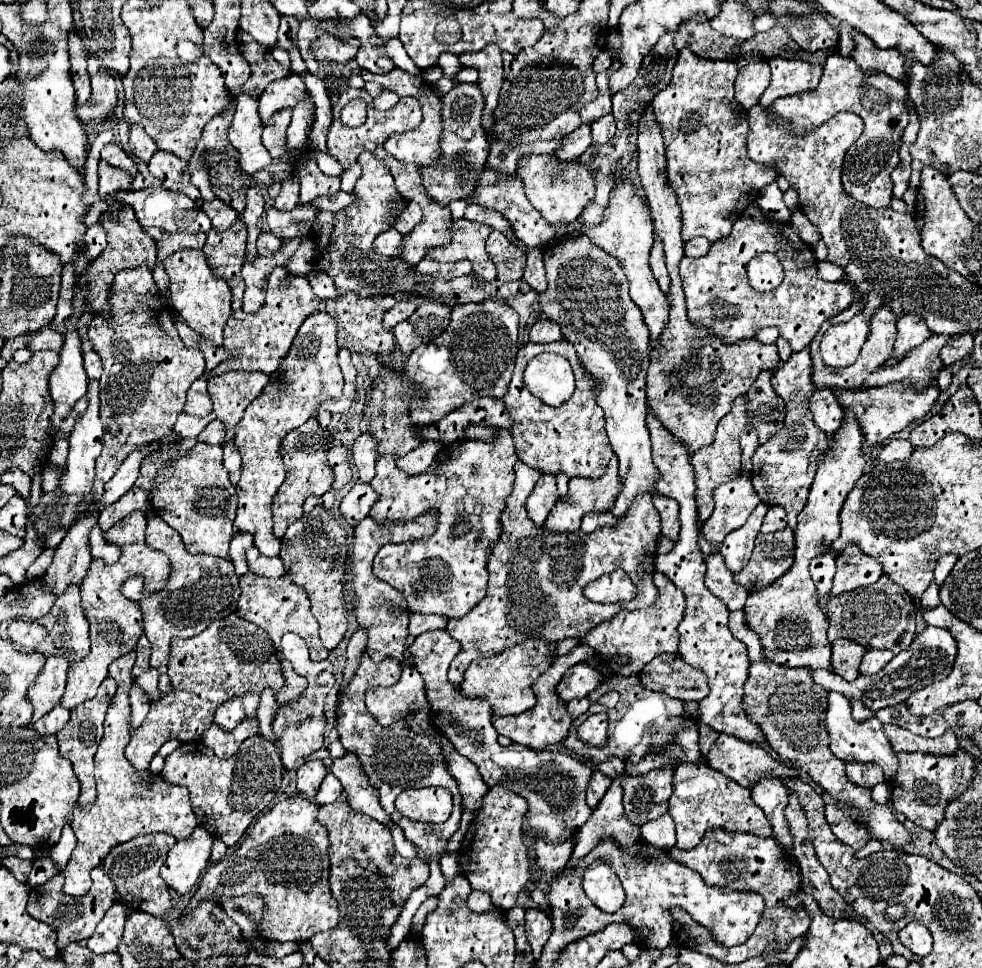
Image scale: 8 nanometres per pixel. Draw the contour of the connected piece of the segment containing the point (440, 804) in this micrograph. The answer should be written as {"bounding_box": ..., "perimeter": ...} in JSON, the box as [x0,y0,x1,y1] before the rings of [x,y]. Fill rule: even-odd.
{"bounding_box":[395,787,452,822],"perimeter":[[[442,787],[419,788],[419,790],[403,790],[395,800],[395,808],[401,816],[411,818],[415,822],[445,822],[452,809],[452,795]]]}

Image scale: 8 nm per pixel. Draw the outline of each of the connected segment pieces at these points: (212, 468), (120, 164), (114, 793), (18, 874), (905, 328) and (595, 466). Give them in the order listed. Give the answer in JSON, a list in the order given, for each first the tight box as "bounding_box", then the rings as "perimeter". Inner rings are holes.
[{"bounding_box":[135,444,237,558],"perimeter":[[[195,444],[185,456],[173,456],[173,446],[163,446],[159,452],[143,460],[135,486],[147,491],[151,508],[171,528],[175,528],[191,554],[211,554],[229,558],[229,542],[235,534],[233,520],[237,510],[237,492],[223,468],[223,448],[209,444]],[[171,466],[171,478],[153,486],[158,470]]]},{"bounding_box":[101,142,137,176],"perimeter":[[[109,142],[109,144],[101,150],[101,158],[103,158],[105,162],[109,162],[111,166],[115,166],[115,168],[127,170],[131,176],[137,174],[135,162],[133,162],[133,160],[125,154],[125,150],[123,150],[119,144],[115,144],[115,142]]]},{"bounding_box":[63,652,197,896],"perimeter":[[[135,652],[123,654],[109,666],[109,676],[117,682],[117,694],[105,718],[105,734],[99,742],[95,754],[95,782],[97,782],[97,800],[89,812],[83,812],[79,806],[73,810],[71,826],[77,836],[77,846],[63,870],[65,884],[63,892],[69,896],[85,896],[91,888],[89,872],[103,862],[103,858],[117,846],[141,834],[167,832],[177,840],[189,838],[197,828],[197,818],[191,810],[189,790],[165,782],[161,776],[153,776],[149,770],[135,770],[131,762],[123,756],[123,750],[129,742],[129,688],[133,684],[131,668],[135,664]]]},{"bounding_box":[1,858,31,884],"perimeter":[[[3,858],[1,860],[3,868],[7,868],[19,882],[27,884],[27,876],[31,872],[31,862],[29,860],[21,860],[21,858]]]},{"bounding_box":[885,314,931,366],"perimeter":[[[911,314],[899,318],[895,348],[893,348],[891,358],[885,362],[885,366],[901,362],[901,358],[905,358],[907,352],[911,352],[913,348],[921,346],[929,336],[931,336],[931,332],[927,330],[927,324],[923,324],[921,318],[911,316]]]},{"bounding_box":[501,340,613,478],"perimeter":[[[559,340],[559,342],[551,342],[551,344],[529,342],[527,346],[523,346],[515,356],[515,370],[513,370],[513,380],[509,384],[509,390],[501,398],[501,402],[507,406],[511,420],[513,420],[511,434],[513,434],[513,442],[515,442],[519,460],[523,460],[529,468],[535,468],[543,474],[553,474],[553,476],[557,476],[557,474],[567,474],[569,478],[603,476],[607,470],[607,462],[613,456],[613,450],[611,450],[609,438],[605,434],[605,418],[603,418],[601,406],[597,404],[597,392],[599,392],[599,382],[595,382],[595,378],[587,376],[571,342],[567,342],[567,340]],[[541,350],[549,350],[549,352],[565,356],[571,362],[573,372],[577,376],[577,394],[573,394],[571,400],[559,408],[551,408],[551,406],[543,404],[533,394],[527,394],[525,386],[521,386],[521,376],[523,376],[527,362],[531,358],[535,358],[537,354],[541,354]]]}]

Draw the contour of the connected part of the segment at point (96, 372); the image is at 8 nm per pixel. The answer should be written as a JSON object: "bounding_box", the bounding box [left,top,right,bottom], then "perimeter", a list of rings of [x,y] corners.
{"bounding_box":[83,352,101,380],"perimeter":[[[85,352],[83,354],[83,360],[85,360],[85,372],[87,372],[87,376],[89,376],[89,380],[99,380],[99,376],[101,376],[101,358],[99,358],[99,354],[97,352]]]}

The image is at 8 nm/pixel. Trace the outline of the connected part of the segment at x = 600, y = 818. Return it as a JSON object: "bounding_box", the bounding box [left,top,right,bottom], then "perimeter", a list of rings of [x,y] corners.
{"bounding_box":[565,778,639,870],"perimeter":[[[617,778],[613,780],[601,804],[593,810],[591,818],[581,826],[575,846],[573,846],[571,860],[567,862],[565,870],[575,870],[575,866],[579,866],[579,862],[599,842],[603,842],[603,838],[615,840],[625,852],[629,850],[629,846],[639,842],[639,830],[623,816],[621,798],[623,798],[623,788],[621,788],[621,780]]]}

